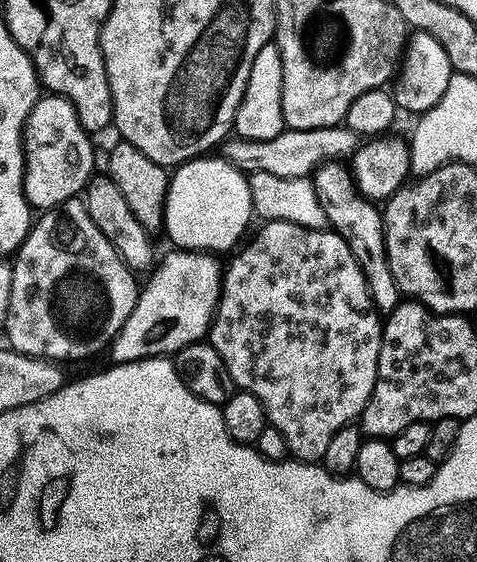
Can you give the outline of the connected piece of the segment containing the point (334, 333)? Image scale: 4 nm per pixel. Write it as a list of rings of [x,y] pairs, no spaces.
[[[276,221],[265,223],[256,240],[245,246],[229,259],[222,280],[222,299],[218,301],[218,311],[214,314],[214,323],[210,326],[208,341],[220,352],[220,360],[228,364],[228,372],[232,372],[235,387],[241,393],[256,396],[260,404],[264,404],[264,412],[269,425],[276,428],[288,440],[291,455],[300,462],[321,463],[331,447],[333,438],[346,426],[353,426],[361,419],[368,408],[368,400],[372,400],[372,392],[376,388],[378,369],[380,368],[380,348],[384,329],[383,315],[378,313],[372,300],[372,292],[368,288],[368,280],[360,268],[350,246],[333,230],[310,230],[306,227]]]

